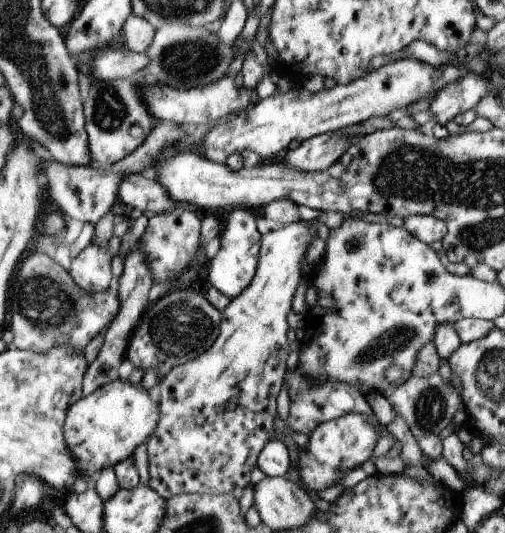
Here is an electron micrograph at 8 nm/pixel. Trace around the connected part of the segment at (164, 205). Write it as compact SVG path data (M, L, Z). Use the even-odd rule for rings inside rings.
M140 173L123 177L117 196L126 206L132 208L134 214L157 215L178 206L167 188L154 176Z

